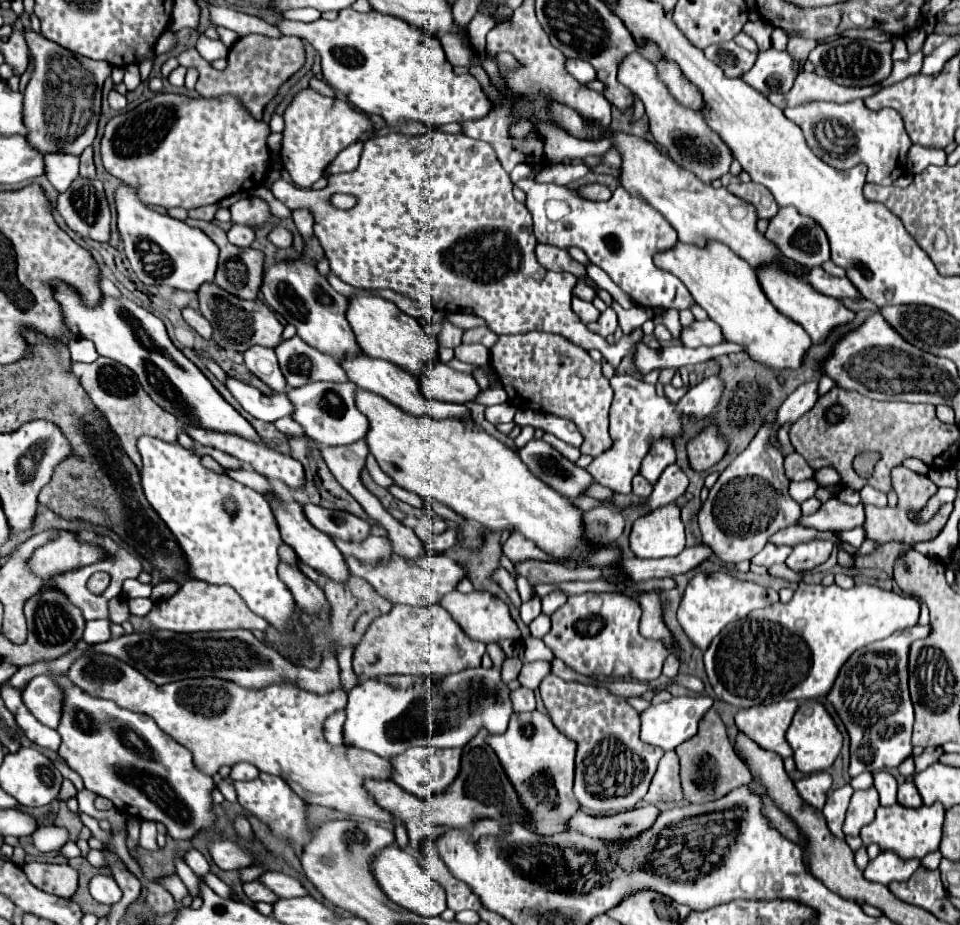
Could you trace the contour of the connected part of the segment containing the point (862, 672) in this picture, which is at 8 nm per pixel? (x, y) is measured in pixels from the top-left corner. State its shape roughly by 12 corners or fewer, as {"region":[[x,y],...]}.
{"region":[[910,643],[856,651],[828,701],[850,735],[850,777],[912,755]]}

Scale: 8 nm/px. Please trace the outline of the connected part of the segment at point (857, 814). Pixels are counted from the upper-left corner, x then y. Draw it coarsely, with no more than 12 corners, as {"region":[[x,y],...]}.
{"region":[[858,789],[852,795],[844,833],[858,835],[874,819],[878,791]]}

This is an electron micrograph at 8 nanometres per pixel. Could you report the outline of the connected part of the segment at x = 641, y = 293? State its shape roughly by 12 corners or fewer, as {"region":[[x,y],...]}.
{"region":[[543,167],[515,183],[538,243],[580,247],[644,309],[695,301],[654,265],[674,227],[618,187],[606,203],[568,187],[591,170]]}

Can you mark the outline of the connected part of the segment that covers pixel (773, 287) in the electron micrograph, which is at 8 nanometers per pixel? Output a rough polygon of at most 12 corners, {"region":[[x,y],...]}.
{"region":[[774,265],[758,279],[770,303],[814,345],[854,311]]}

